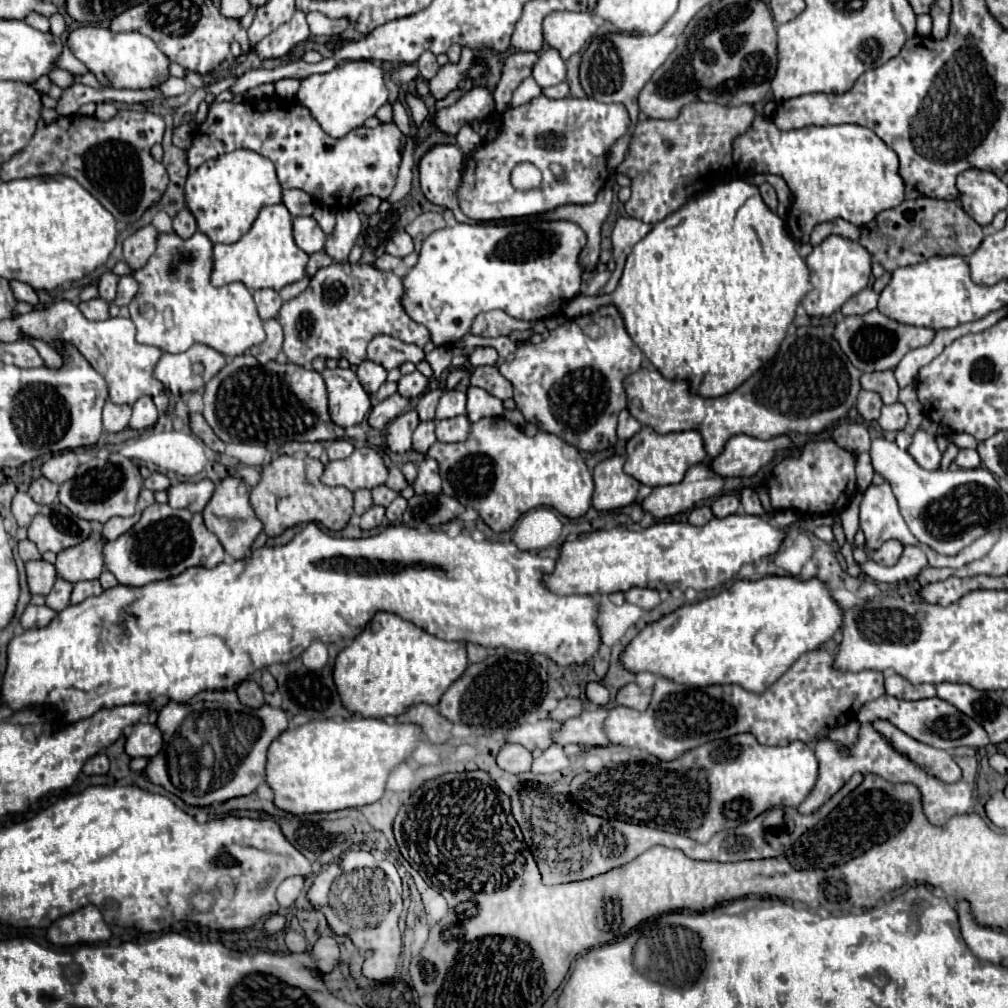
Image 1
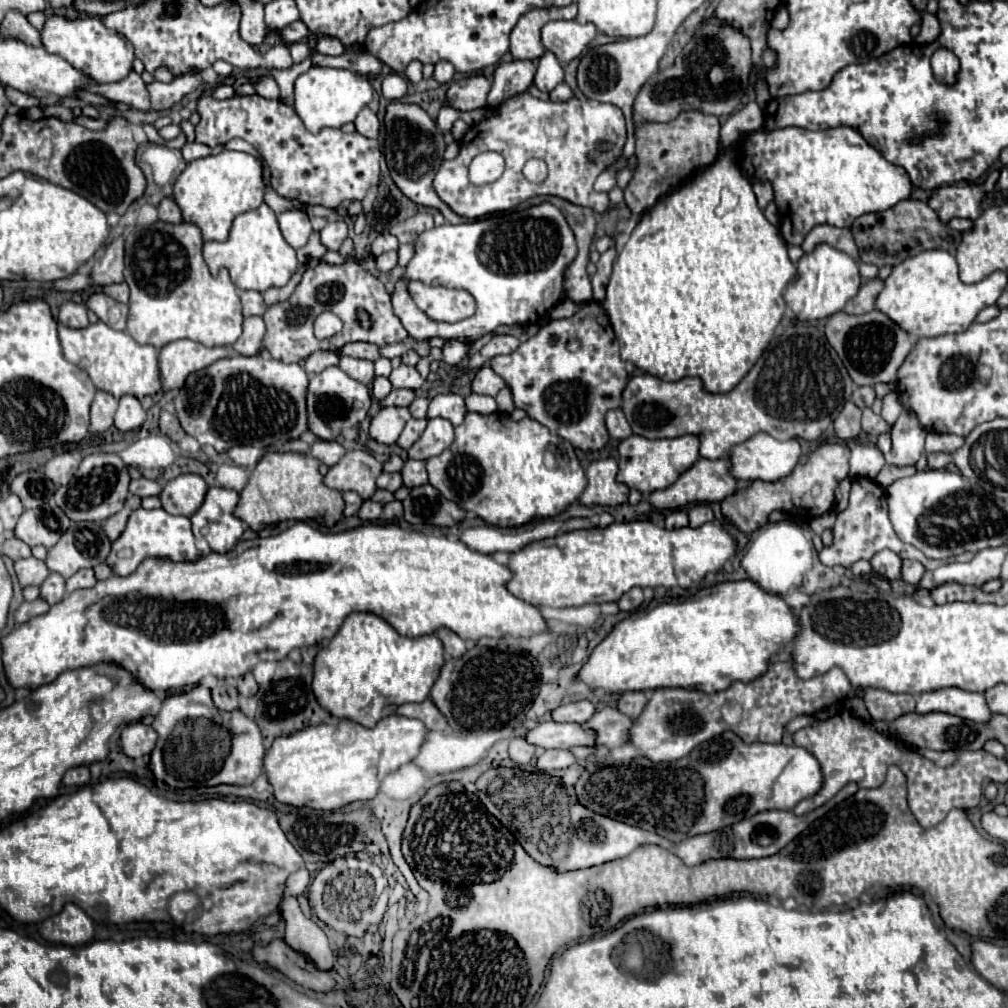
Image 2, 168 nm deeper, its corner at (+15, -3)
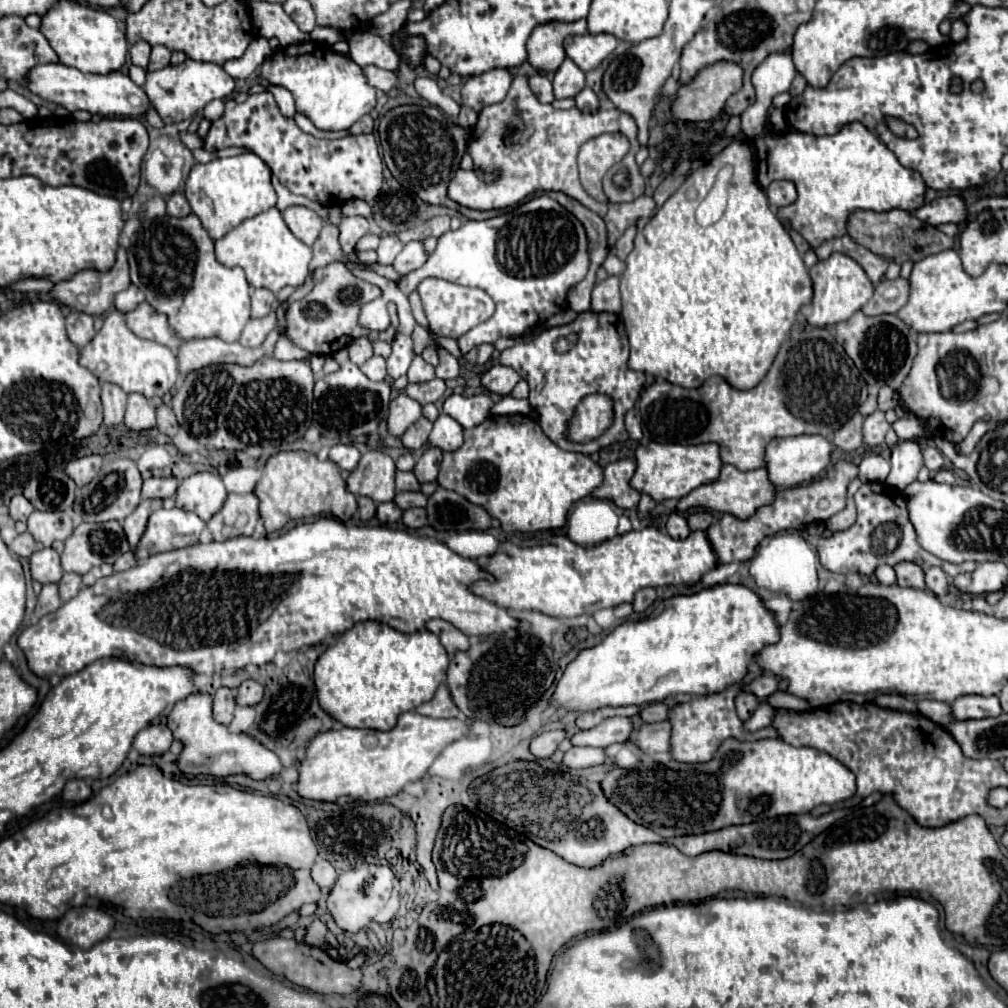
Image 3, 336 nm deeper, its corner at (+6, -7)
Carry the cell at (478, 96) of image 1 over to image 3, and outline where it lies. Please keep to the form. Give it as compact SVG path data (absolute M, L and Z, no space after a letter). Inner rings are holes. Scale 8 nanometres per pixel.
M494 68L480 76L470 76L462 86L462 104L480 112L484 106L502 102L510 84L512 74L506 68Z

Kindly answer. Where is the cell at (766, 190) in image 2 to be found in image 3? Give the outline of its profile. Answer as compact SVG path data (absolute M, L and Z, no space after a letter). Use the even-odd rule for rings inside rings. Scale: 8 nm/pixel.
M776 180L766 188L766 194L772 206L788 206L796 200L796 186L788 180Z

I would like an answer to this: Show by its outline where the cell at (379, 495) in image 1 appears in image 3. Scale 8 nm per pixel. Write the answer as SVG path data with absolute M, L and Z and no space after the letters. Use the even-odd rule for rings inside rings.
M398 492L394 502L396 502L398 508L408 510L408 508L414 508L414 506L426 506L428 496L422 494L422 492Z

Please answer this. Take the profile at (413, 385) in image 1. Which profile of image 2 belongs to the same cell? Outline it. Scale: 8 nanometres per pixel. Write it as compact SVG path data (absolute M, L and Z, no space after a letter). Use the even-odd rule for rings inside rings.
M401 364L397 370L393 370L389 380L391 380L393 388L419 390L423 386L423 378L419 376L419 372L413 366L405 366L405 364Z

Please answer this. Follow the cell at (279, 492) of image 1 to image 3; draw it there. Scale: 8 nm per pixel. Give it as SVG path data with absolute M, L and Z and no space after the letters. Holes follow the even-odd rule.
M278 452L268 458L254 494L260 498L260 516L268 532L280 530L288 520L316 514L334 516L348 522L356 514L356 498L348 492L340 468L330 460L318 460L310 452Z

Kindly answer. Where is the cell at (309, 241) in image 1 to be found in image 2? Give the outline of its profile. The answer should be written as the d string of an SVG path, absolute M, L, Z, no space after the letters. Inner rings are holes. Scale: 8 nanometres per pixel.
M289 210L289 212L283 212L277 216L279 220L279 228L281 228L281 234L283 238L287 240L287 244L295 250L299 250L301 246L307 244L309 236L311 236L311 222L309 222L309 216L301 210Z

